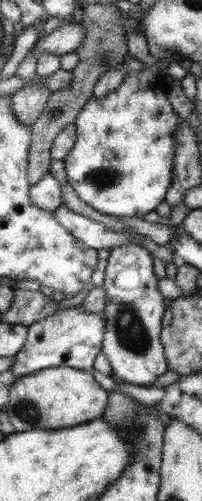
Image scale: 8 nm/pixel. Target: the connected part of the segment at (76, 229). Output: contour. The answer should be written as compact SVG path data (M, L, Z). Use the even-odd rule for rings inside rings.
M64 203L55 211L55 214L57 214L57 220L59 220L59 222L61 222L61 224L63 224L63 226L65 226L65 228L67 228L67 230L69 230L69 232L71 232L71 234L73 234L73 236L75 236L75 238L78 238L82 243L85 243L87 246L93 247L95 250L113 251L113 249L117 248L117 247L119 247L121 245L127 245L127 243L137 243L137 244L143 246L142 244L135 241L135 237L133 236L133 234L127 234L127 233L121 233L121 232L117 233L111 227L106 226L105 224L103 224L101 222L96 222L96 221L90 220L86 216L82 216L81 214L78 214L77 212L73 212L73 210L69 210L69 208L67 208L67 206L65 206Z

